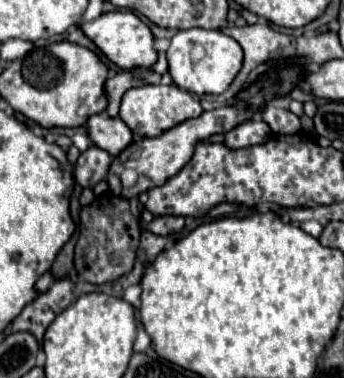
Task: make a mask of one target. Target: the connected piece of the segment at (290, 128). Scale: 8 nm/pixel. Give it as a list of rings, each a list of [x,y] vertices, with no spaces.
[[[276,103],[264,107],[262,111],[262,119],[270,125],[270,129],[274,133],[282,133],[282,135],[294,135],[300,131],[300,119],[288,111],[286,107],[280,107]]]

